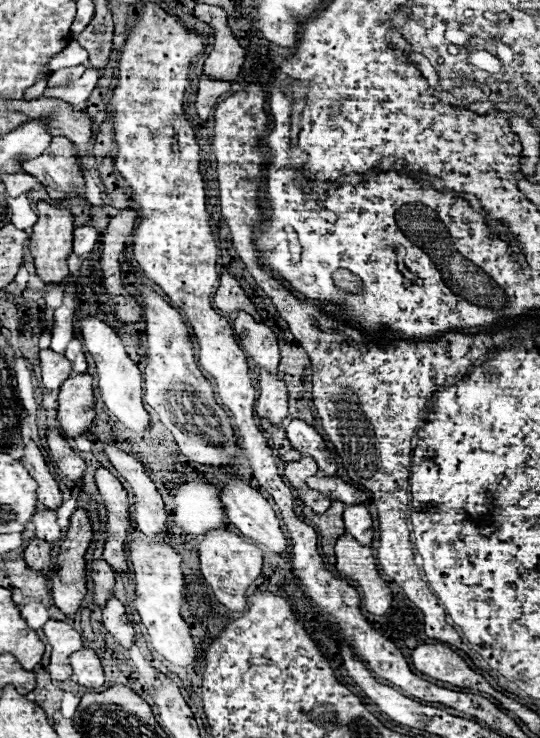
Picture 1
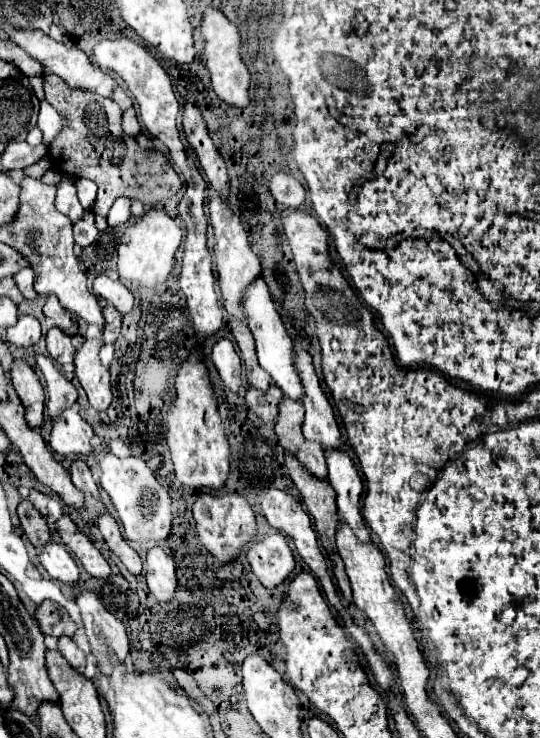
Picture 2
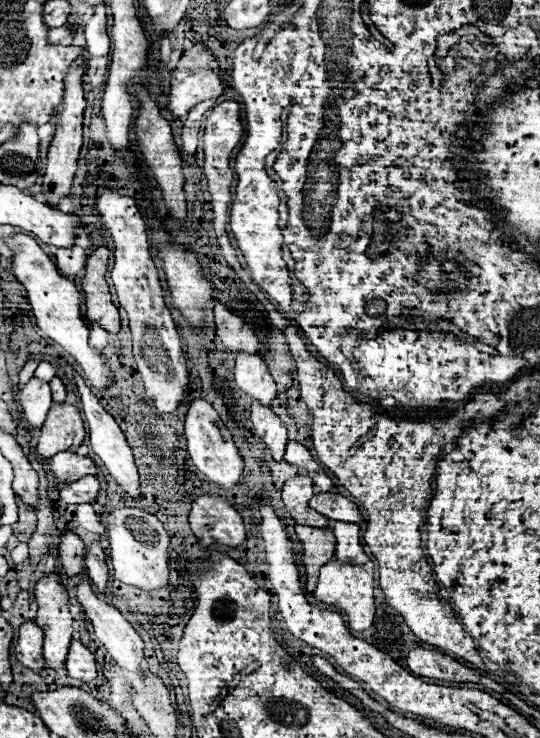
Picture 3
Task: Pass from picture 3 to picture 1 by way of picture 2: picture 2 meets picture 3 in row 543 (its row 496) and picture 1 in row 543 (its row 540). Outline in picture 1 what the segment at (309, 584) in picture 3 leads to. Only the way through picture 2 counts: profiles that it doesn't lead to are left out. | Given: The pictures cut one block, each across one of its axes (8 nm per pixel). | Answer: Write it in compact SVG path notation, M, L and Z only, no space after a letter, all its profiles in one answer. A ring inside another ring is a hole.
M332 502L332 506L324 514L316 514L312 508L304 506L304 516L314 522L316 530L320 532L326 556L330 554L330 558L332 558L332 548L334 548L336 540L346 532L344 522L342 522L342 512L344 512L342 502Z

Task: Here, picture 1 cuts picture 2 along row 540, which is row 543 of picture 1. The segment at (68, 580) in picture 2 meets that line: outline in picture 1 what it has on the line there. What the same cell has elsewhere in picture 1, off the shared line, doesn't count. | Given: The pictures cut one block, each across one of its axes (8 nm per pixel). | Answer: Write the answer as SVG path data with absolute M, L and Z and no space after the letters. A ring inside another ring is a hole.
M38 504L38 512L32 518L36 524L36 536L44 538L50 544L56 544L62 538L62 528L56 522L56 514L46 510L42 504Z

